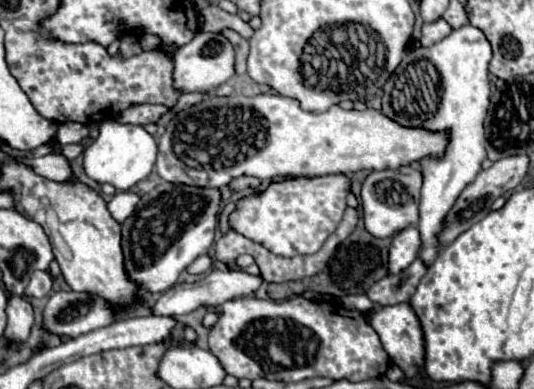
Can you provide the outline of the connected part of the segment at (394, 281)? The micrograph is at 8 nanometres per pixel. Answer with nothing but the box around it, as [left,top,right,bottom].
[367,258,427,306]

